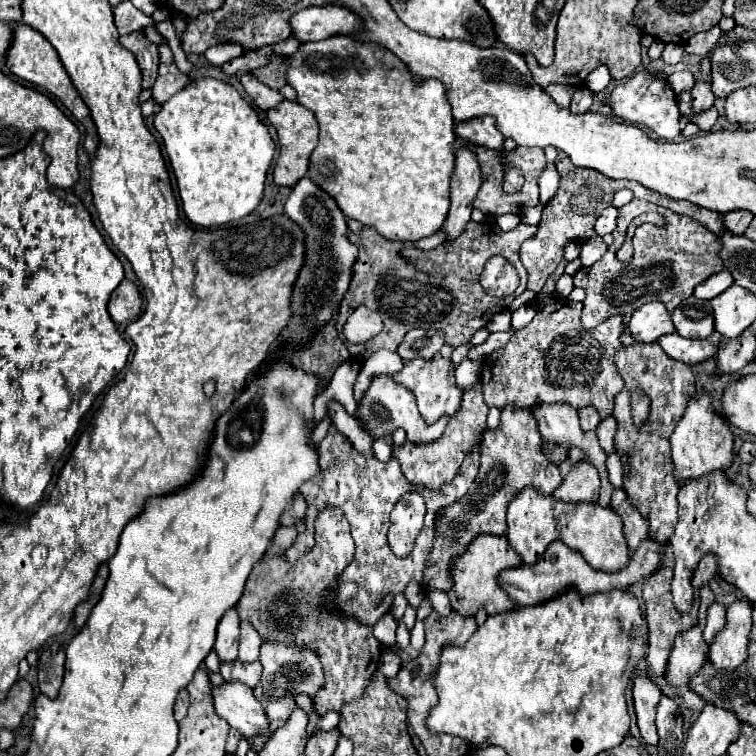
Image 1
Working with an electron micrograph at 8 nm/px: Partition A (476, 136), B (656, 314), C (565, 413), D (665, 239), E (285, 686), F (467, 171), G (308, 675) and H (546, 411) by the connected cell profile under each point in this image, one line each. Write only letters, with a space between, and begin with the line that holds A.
A
B
C H
D
E G
F

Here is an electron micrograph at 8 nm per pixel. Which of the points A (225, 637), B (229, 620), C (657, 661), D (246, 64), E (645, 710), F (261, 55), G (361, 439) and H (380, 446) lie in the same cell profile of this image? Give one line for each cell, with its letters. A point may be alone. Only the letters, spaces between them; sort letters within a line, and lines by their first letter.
A B
C
D F
E
G
H

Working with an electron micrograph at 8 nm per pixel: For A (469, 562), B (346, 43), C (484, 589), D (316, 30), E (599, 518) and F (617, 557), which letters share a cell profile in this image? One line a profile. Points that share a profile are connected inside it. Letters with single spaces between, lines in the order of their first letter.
A C
B
D
E F

